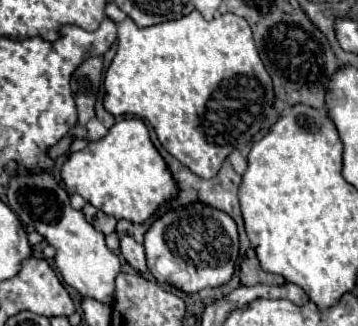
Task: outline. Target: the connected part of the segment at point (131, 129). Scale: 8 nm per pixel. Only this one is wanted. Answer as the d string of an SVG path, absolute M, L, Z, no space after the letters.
M139 117L121 119L119 123L115 123L109 129L109 133L103 139L91 141L83 151L71 153L67 163L61 169L61 177L63 177L63 183L65 183L69 195L79 193L87 203L103 209L109 215L115 215L117 219L127 219L133 223L145 223L159 207L163 207L165 203L179 197L179 183L171 175L165 159L155 149L153 141L149 137L149 129L143 123L143 119L139 119Z

